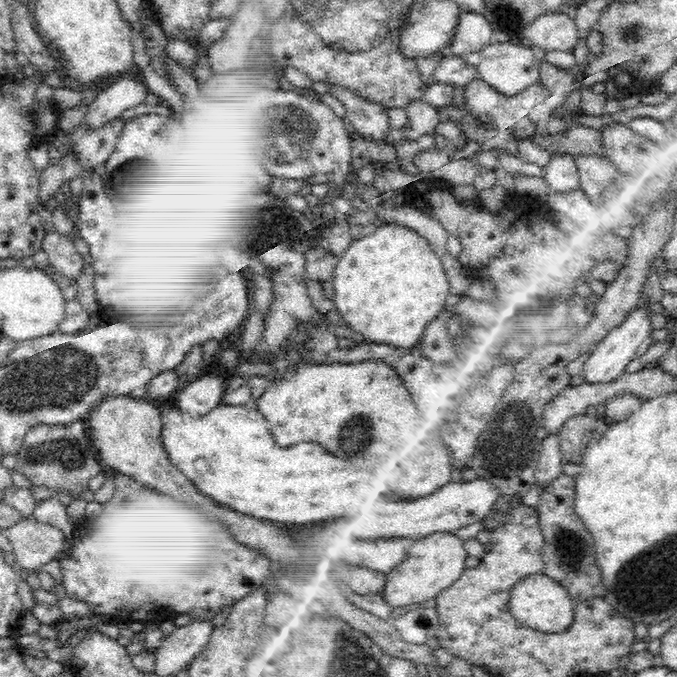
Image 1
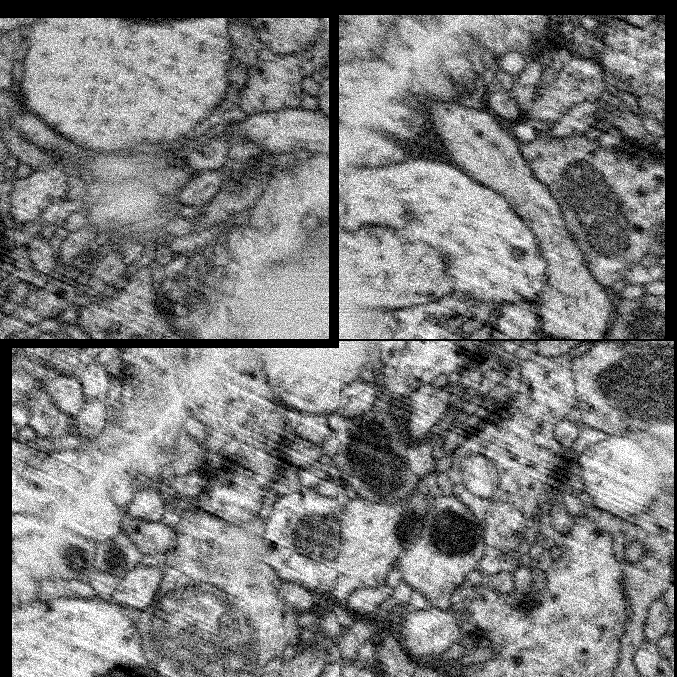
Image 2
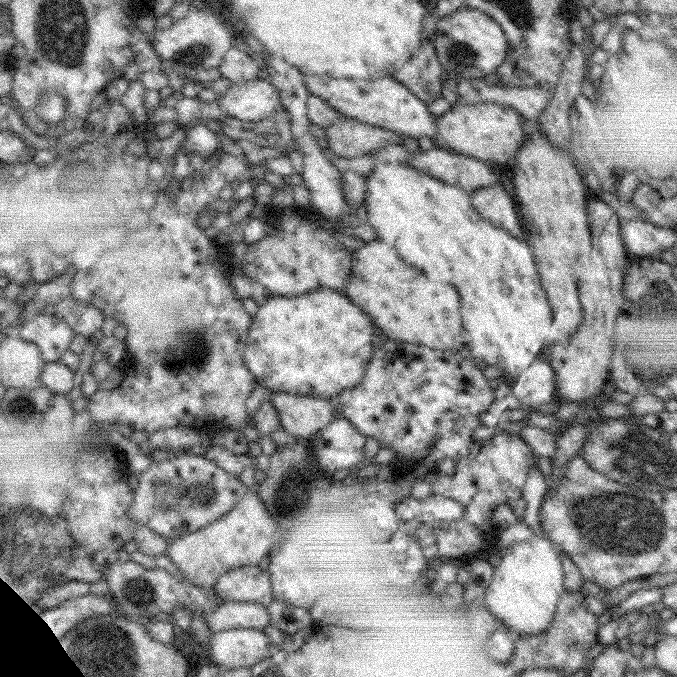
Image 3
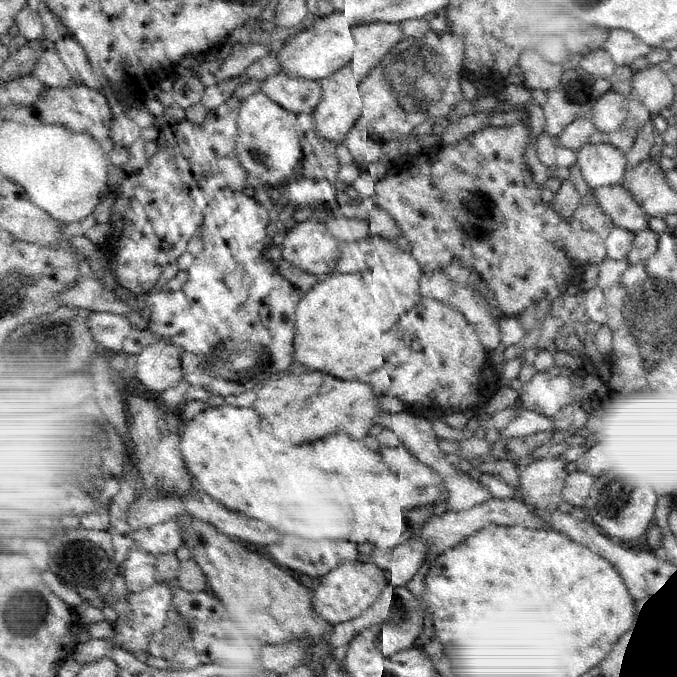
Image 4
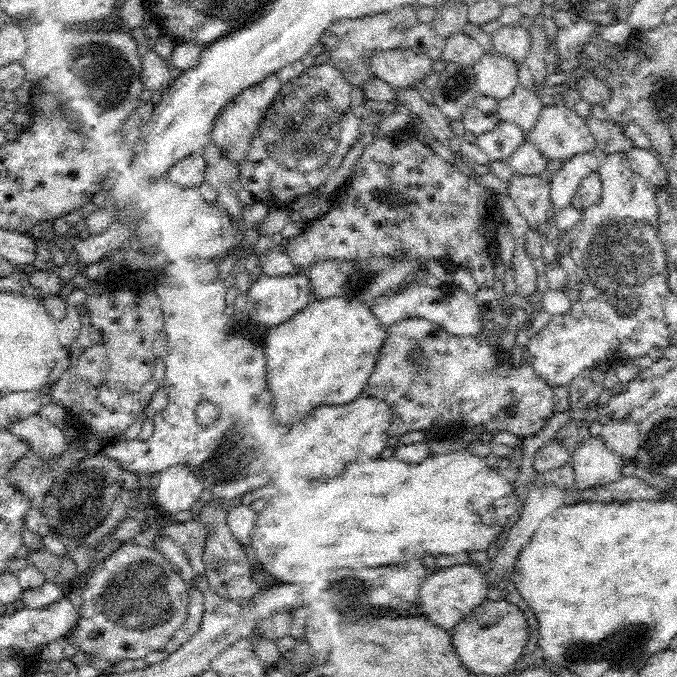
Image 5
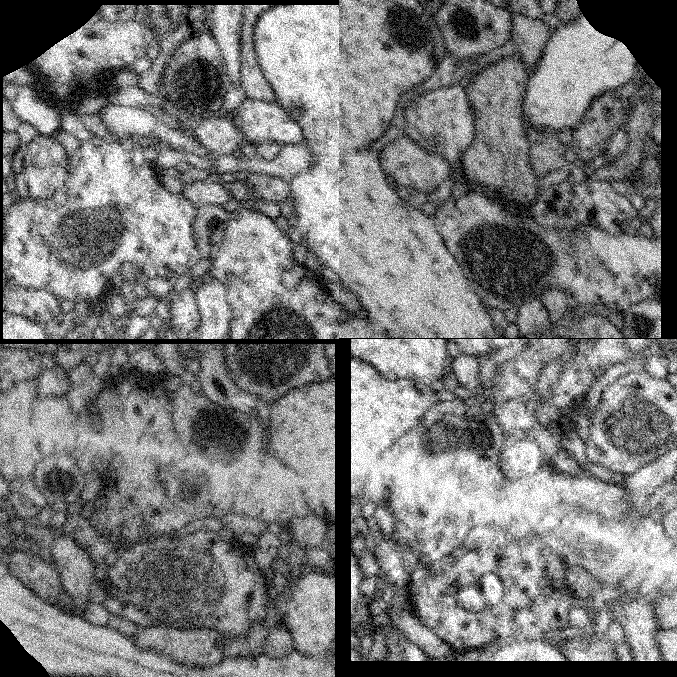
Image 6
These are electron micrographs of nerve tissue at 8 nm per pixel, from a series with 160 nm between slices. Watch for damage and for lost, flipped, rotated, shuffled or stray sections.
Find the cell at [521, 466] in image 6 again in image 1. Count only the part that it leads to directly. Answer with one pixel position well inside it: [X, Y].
[205, 394]

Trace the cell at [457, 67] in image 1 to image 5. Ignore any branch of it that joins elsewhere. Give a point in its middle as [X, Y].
[401, 67]

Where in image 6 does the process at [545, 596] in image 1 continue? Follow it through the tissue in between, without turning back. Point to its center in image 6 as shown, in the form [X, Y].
[440, 121]

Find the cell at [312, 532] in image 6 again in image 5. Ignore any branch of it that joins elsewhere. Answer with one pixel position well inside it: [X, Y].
[273, 261]

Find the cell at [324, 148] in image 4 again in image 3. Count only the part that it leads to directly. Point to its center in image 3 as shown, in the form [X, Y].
[291, 494]

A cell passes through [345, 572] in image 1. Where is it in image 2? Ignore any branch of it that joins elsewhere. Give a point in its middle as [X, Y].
[430, 79]

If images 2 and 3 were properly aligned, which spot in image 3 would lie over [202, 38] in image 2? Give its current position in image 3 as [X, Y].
[389, 3]

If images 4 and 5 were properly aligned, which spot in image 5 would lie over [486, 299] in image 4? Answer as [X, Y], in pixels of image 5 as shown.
[460, 304]

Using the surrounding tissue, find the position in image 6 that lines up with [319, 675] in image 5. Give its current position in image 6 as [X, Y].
[561, 250]

